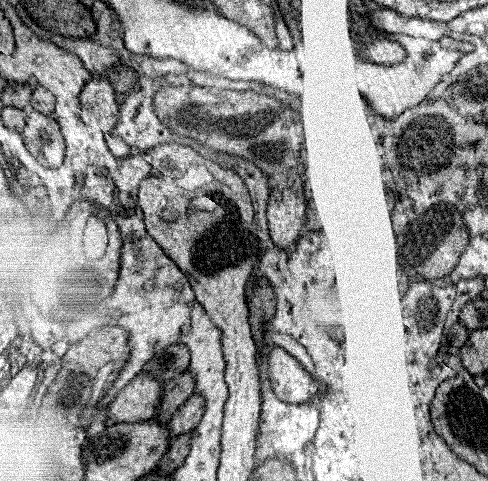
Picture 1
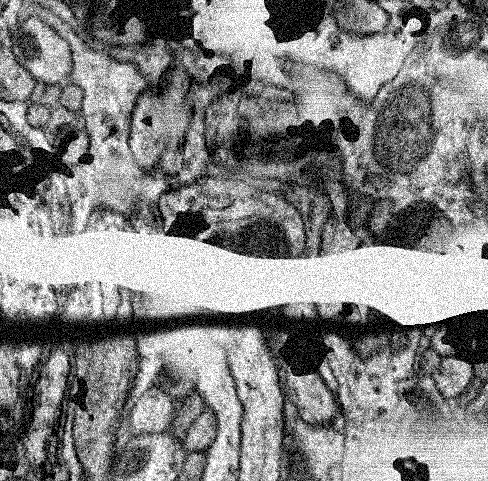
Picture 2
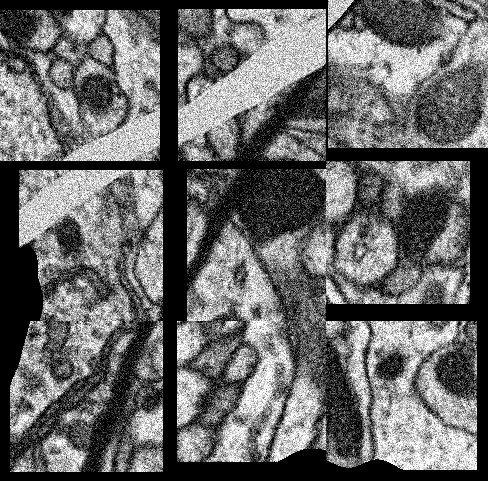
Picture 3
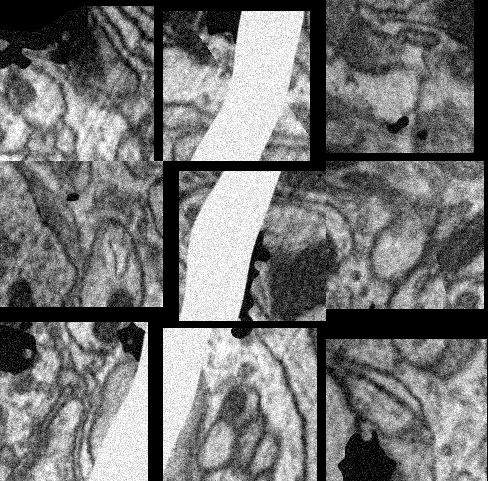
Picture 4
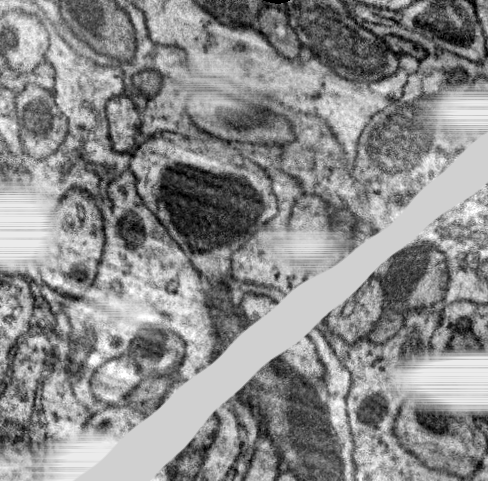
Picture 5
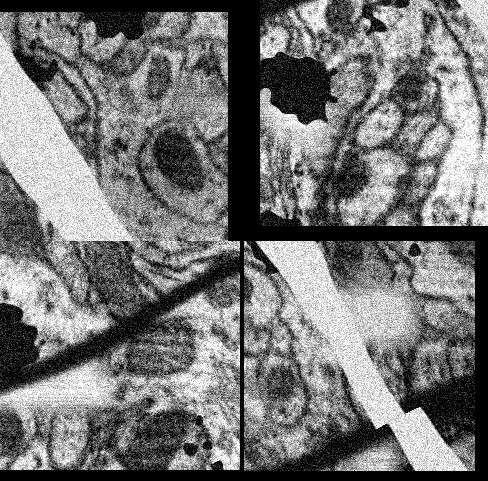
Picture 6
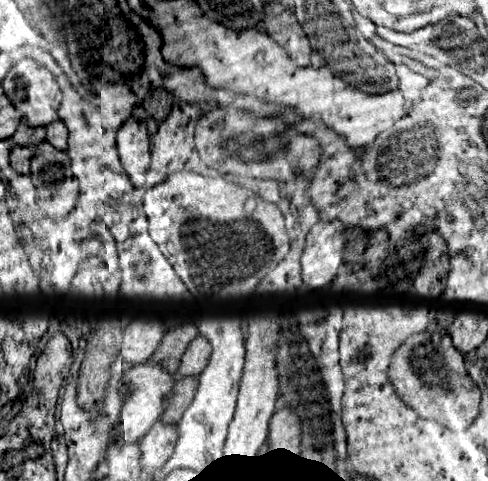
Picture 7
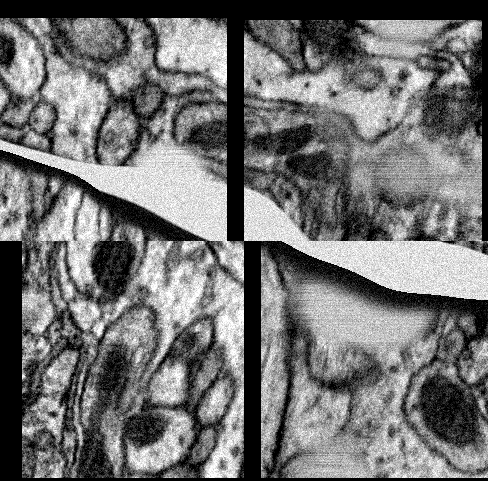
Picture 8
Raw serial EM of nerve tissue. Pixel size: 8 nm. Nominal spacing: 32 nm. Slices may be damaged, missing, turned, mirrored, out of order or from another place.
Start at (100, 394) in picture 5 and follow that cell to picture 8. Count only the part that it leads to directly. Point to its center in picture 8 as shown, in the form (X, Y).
(171, 386)

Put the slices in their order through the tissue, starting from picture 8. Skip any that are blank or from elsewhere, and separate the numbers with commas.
8, 1, 2, 4, 6, 7, 3, 5

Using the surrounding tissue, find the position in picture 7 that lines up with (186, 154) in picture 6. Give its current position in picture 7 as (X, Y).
(442, 364)

